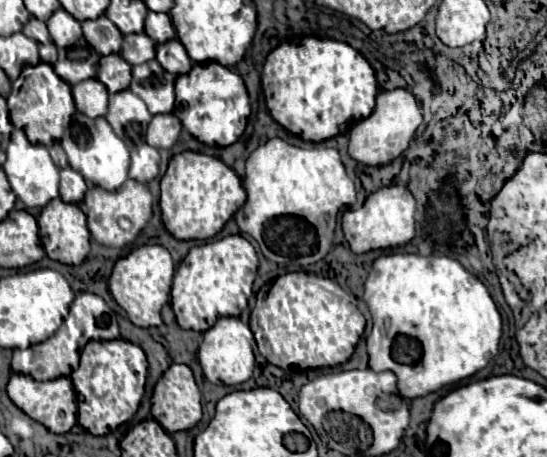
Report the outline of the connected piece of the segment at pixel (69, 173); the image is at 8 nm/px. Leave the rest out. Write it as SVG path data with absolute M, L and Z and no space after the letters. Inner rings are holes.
M62 168L60 170L60 198L68 204L78 204L82 202L84 194L86 194L84 178L72 168Z

